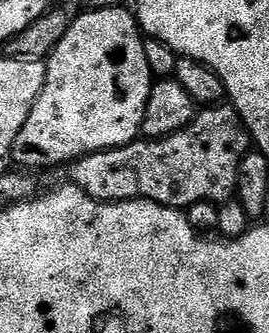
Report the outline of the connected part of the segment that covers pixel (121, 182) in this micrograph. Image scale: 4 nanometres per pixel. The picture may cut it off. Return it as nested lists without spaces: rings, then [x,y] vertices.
[[[229,104],[202,109],[189,126],[166,138],[142,137],[113,150],[86,154],[68,167],[68,181],[96,202],[146,198],[184,211],[200,202],[224,204],[236,195],[239,164],[250,153],[245,122]]]

